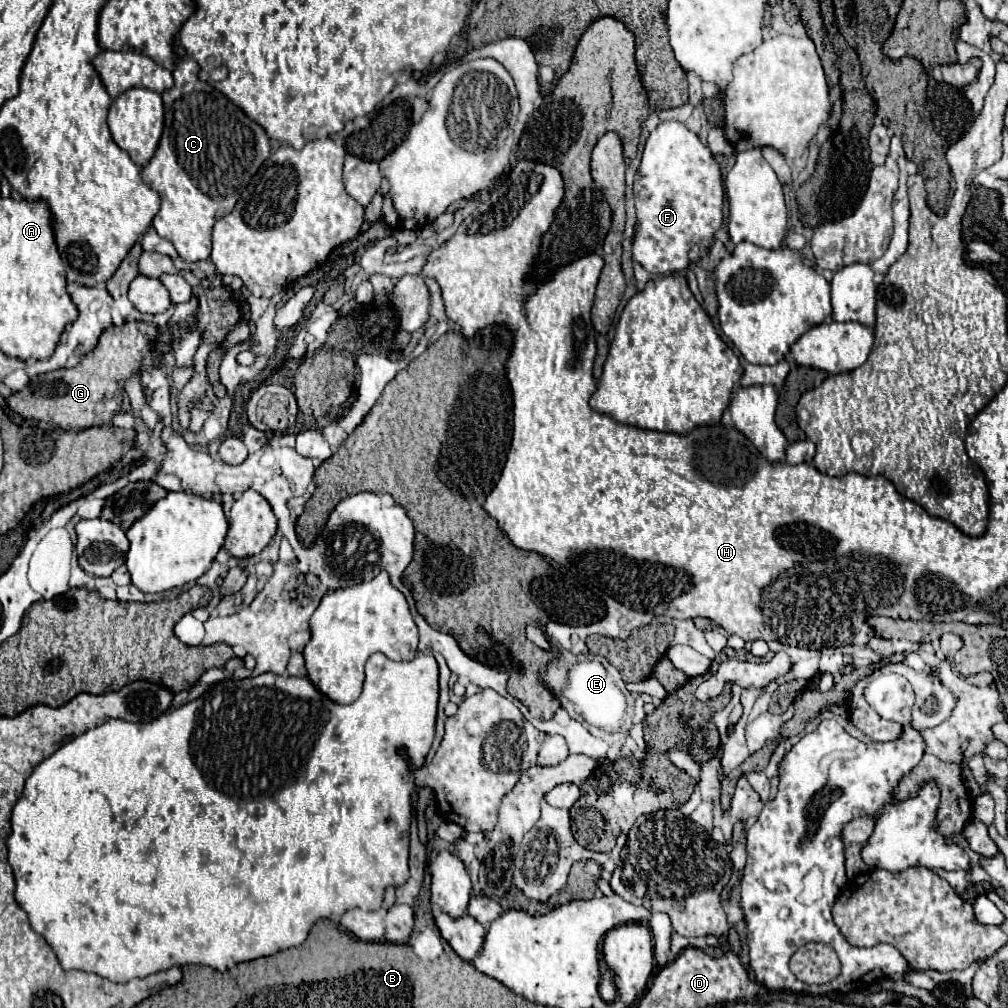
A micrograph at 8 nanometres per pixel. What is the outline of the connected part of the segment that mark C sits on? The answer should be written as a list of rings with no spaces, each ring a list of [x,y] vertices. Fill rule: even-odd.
[[[175,41],[175,55],[177,55],[177,61],[175,61],[175,69],[171,71],[175,83],[171,89],[161,93],[163,105],[165,105],[163,135],[161,135],[155,155],[141,169],[141,177],[161,197],[161,209],[153,219],[155,231],[175,245],[181,259],[193,263],[193,261],[209,259],[211,229],[213,229],[215,217],[223,217],[223,215],[231,213],[231,209],[239,201],[241,193],[249,185],[251,177],[257,173],[257,169],[263,165],[263,161],[269,157],[271,143],[269,143],[269,137],[261,125],[251,121],[237,105],[233,105],[213,85],[209,85],[197,77],[197,71],[199,71],[197,63],[191,57],[187,57],[185,49],[177,41]]]

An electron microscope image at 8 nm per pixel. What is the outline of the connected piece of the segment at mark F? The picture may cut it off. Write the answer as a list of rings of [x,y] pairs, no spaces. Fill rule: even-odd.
[[[663,121],[647,137],[641,167],[635,175],[637,227],[633,259],[649,273],[665,275],[699,259],[723,221],[721,171],[709,147],[683,121]]]

